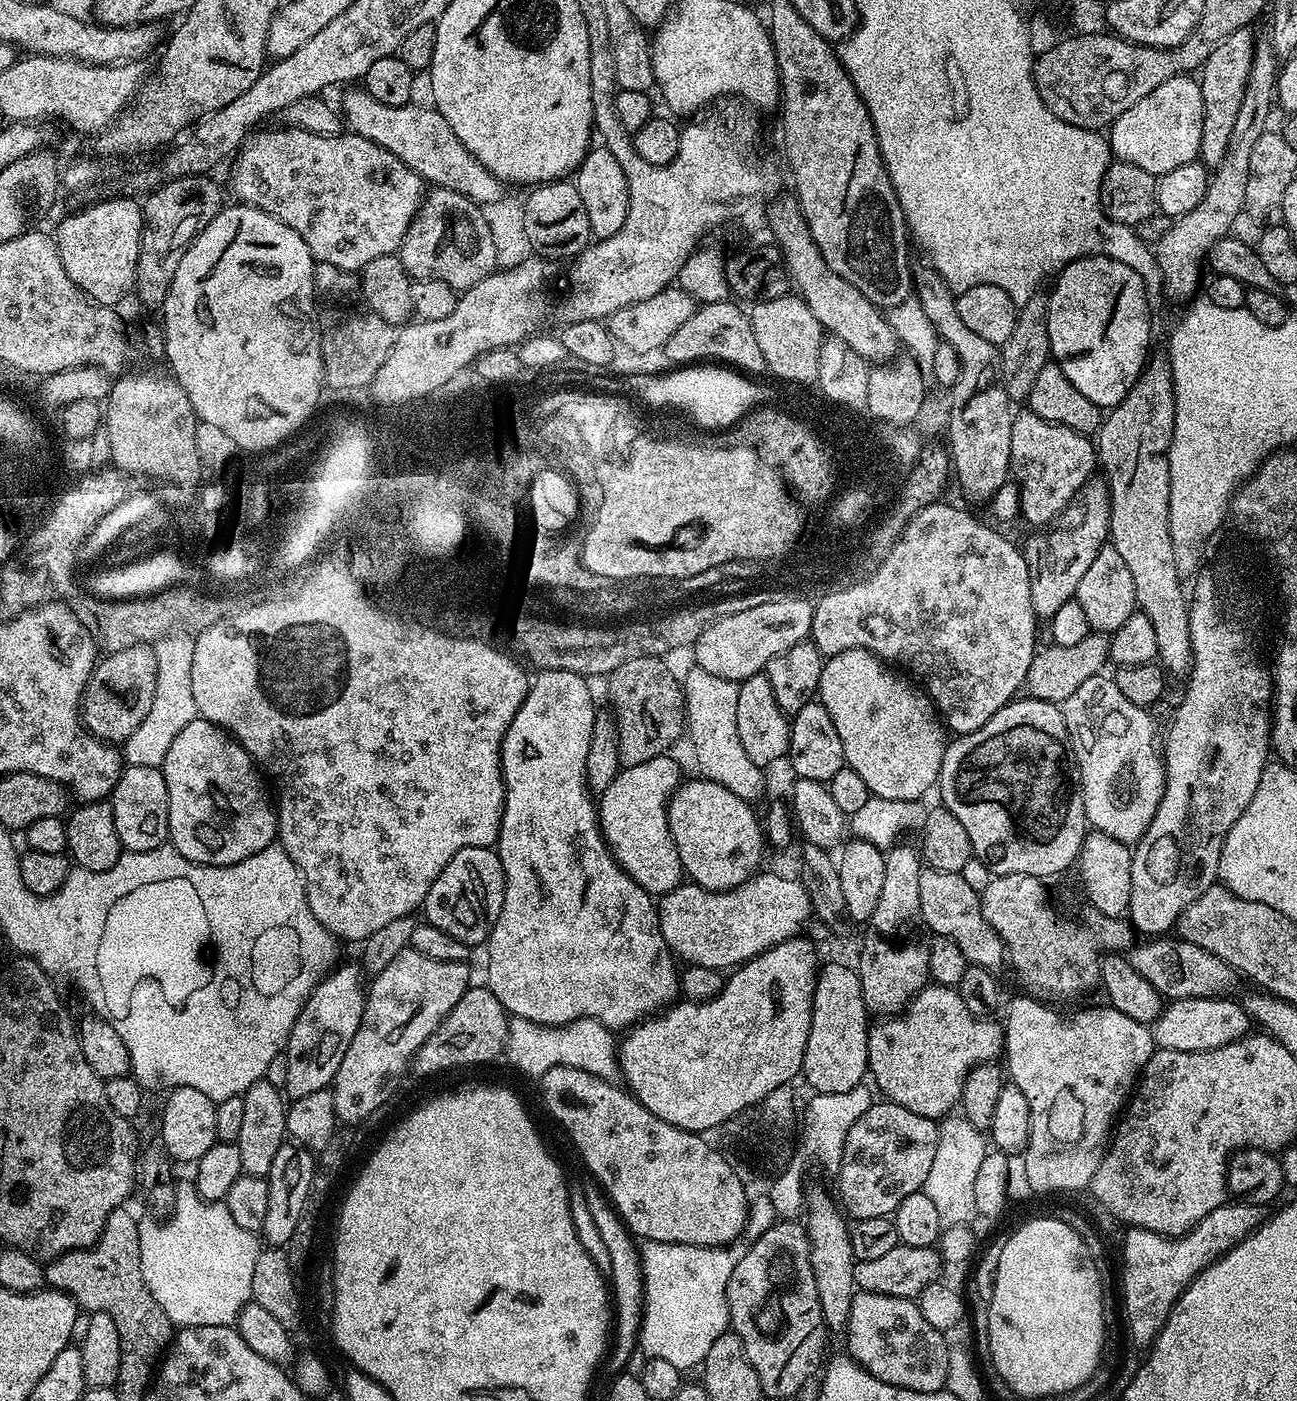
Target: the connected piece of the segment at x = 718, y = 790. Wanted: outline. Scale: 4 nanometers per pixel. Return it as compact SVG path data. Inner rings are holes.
M685 779L668 801L668 825L672 841L678 850L683 875L691 883L705 888L707 892L731 892L732 889L745 884L761 867L760 855L763 854L764 848L766 849L764 830L758 819L758 812L756 816L755 810L752 809L755 807L749 801L738 798L738 794L730 794L730 790L726 790L726 786L718 786L718 782L695 779Z

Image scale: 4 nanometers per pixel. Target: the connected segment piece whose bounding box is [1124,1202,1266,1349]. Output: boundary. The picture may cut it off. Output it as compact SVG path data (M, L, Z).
M1226 1202L1222 1206L1218 1206L1218 1210L1210 1210L1210 1214L1206 1214L1206 1218L1202 1218L1202 1222L1198 1222L1198 1226L1194 1226L1185 1234L1185 1236L1163 1236L1162 1234L1151 1232L1145 1228L1129 1227L1127 1231L1125 1231L1128 1233L1124 1236L1124 1320L1128 1323L1128 1332L1132 1335L1133 1342L1136 1343L1138 1347L1147 1349L1162 1330L1162 1326L1166 1322L1166 1318L1170 1314L1174 1302L1178 1302L1178 1298L1186 1290L1188 1283L1192 1281L1202 1269L1213 1264L1219 1256L1224 1256L1231 1248L1236 1247L1238 1242L1242 1242L1247 1238L1247 1236L1249 1236L1249 1234L1253 1232L1253 1230L1256 1229L1265 1218L1266 1212L1261 1205L1246 1204L1243 1202Z

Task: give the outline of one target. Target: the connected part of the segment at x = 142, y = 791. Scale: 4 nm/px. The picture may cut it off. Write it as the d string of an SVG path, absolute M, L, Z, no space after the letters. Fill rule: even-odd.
M127 765L121 771L118 782L114 786L110 803L114 810L114 826L118 826L118 838L121 849L125 852L145 852L155 848L163 848L169 843L168 839L168 791L166 778L160 768L150 766Z

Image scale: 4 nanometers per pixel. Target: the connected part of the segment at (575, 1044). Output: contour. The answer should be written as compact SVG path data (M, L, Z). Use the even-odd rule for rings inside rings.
M512 1018L508 1021L506 1060L518 1071L525 1072L533 1078L544 1076L546 1070L554 1066L570 1066L612 1082L618 1076L618 1048L614 1040L612 1044L612 1036L613 1033L605 1024L599 1024L590 1018L572 1020L569 1024L559 1026L535 1024L529 1020Z

